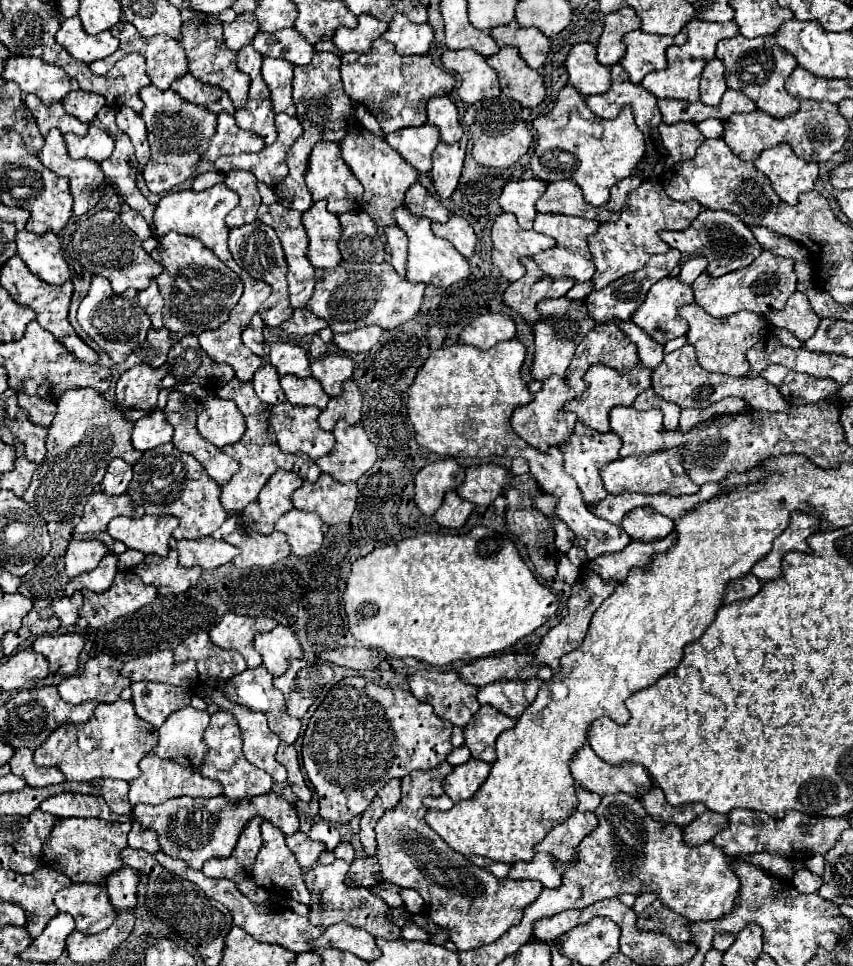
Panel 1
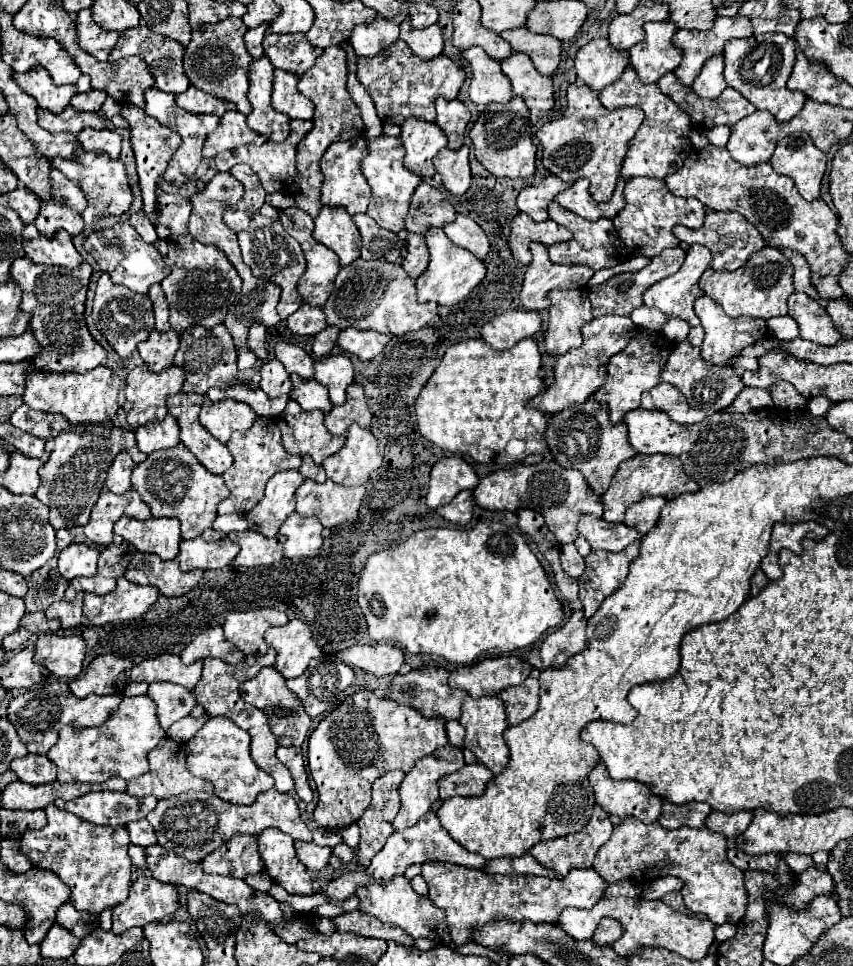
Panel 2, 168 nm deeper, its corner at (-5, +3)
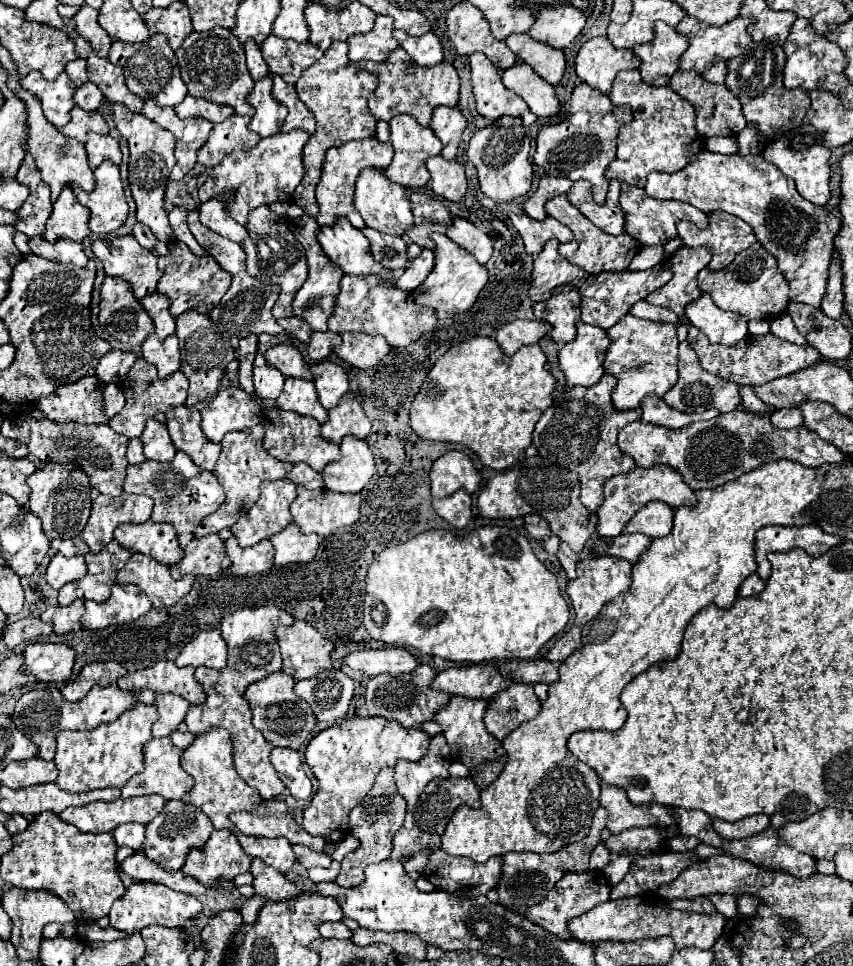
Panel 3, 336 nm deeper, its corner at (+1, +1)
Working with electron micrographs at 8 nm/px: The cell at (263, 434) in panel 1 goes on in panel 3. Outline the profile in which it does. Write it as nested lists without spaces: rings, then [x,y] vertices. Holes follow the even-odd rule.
[[[240,430],[240,432],[230,432],[224,436],[222,452],[214,470],[214,476],[222,484],[226,492],[224,504],[210,516],[206,516],[200,526],[194,530],[194,536],[206,536],[212,532],[218,532],[222,528],[230,528],[242,514],[246,514],[248,508],[254,506],[258,494],[260,494],[260,484],[264,480],[280,480],[286,478],[288,470],[292,470],[290,462],[282,462],[272,458],[266,448],[264,448],[264,434],[262,430]]]

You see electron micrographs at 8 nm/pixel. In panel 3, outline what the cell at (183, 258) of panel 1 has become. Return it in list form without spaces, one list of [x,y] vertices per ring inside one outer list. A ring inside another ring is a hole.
[[[178,240],[168,242],[168,254],[158,258],[158,266],[164,270],[164,276],[158,282],[158,292],[168,296],[170,314],[174,318],[192,308],[200,314],[208,314],[230,288],[230,274],[220,268],[220,264],[212,256],[196,256],[184,242]]]

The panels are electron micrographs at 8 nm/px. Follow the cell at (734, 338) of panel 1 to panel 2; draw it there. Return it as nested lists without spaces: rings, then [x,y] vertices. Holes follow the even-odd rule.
[[[702,296],[694,302],[694,312],[696,316],[702,320],[702,326],[706,330],[704,342],[702,342],[702,358],[712,362],[712,364],[726,364],[730,356],[742,352],[742,348],[746,348],[748,344],[752,344],[758,338],[769,336],[769,331],[765,320],[762,318],[750,318],[750,316],[740,316],[740,318],[730,318],[726,316],[726,312],[710,298],[710,296]]]

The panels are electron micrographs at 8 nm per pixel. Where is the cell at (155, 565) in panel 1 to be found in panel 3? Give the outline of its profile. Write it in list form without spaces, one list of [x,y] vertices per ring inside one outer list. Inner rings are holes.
[[[132,554],[126,566],[118,572],[116,582],[136,584],[150,598],[154,608],[160,608],[172,606],[182,596],[186,596],[194,584],[194,576],[188,574],[180,580],[174,580],[170,576],[170,566],[160,564],[144,554]]]

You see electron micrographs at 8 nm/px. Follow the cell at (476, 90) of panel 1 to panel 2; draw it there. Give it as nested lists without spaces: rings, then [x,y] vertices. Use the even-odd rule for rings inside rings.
[[[474,46],[462,52],[462,56],[468,60],[472,68],[472,84],[468,88],[470,100],[474,104],[492,104],[492,102],[510,102],[514,98],[514,92],[510,88],[510,80],[506,80],[500,62],[492,60],[482,48]]]

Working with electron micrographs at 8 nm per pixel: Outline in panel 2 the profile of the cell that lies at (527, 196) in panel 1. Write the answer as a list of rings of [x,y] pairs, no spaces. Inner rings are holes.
[[[548,176],[538,186],[526,186],[518,194],[518,210],[528,214],[534,222],[544,222],[548,218],[548,204],[568,186],[572,184],[558,180],[558,176]]]

